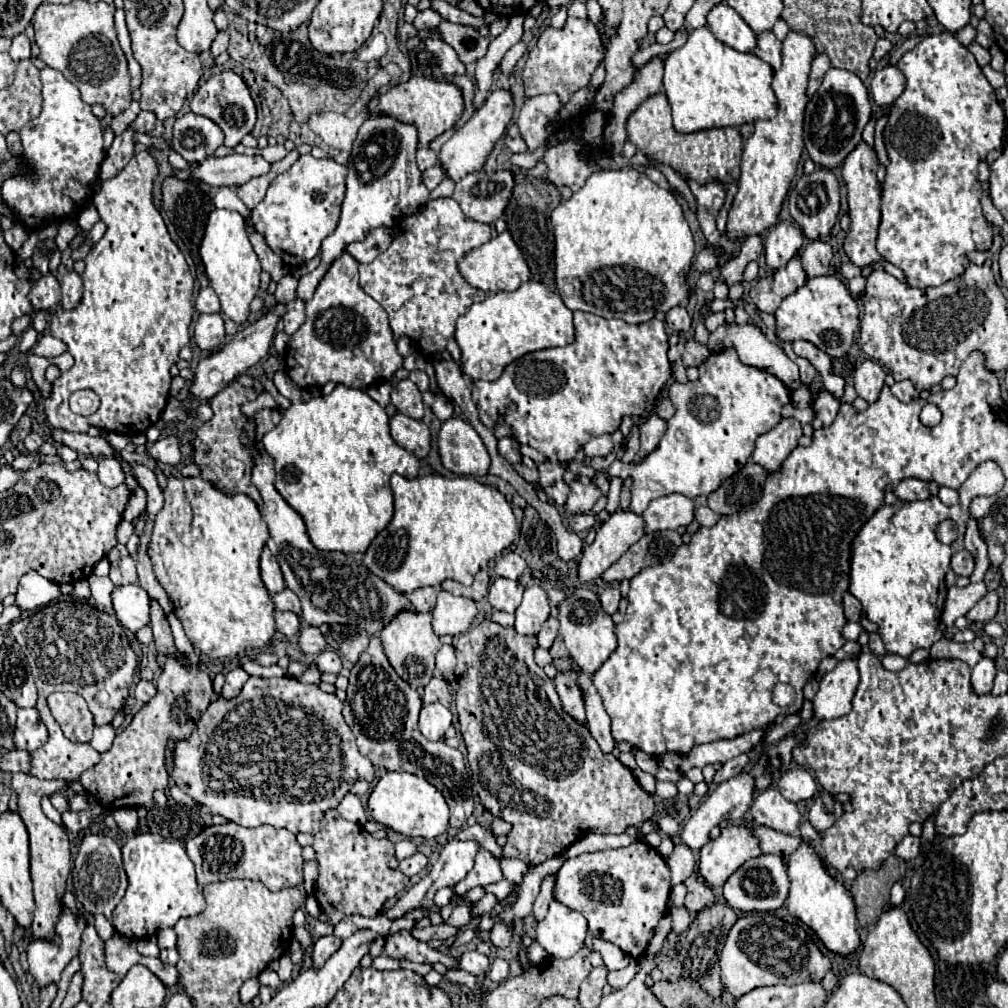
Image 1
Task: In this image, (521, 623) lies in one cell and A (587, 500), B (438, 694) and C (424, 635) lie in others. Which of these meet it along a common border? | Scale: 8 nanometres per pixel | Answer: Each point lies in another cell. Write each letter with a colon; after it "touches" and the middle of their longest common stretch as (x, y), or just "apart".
A: apart
B: apart
C: apart

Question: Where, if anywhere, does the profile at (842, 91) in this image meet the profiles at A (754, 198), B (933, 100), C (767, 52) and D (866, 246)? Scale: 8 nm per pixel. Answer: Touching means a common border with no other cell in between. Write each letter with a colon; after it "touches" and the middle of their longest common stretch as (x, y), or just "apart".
A: touches (803, 122)
B: apart
C: apart
D: touches (849, 153)

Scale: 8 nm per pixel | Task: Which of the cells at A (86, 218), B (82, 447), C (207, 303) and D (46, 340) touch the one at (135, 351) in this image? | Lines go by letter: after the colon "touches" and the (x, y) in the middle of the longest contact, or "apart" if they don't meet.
A: touches (97, 211)
B: touches (70, 431)
C: touches (193, 301)
D: touches (59, 339)

